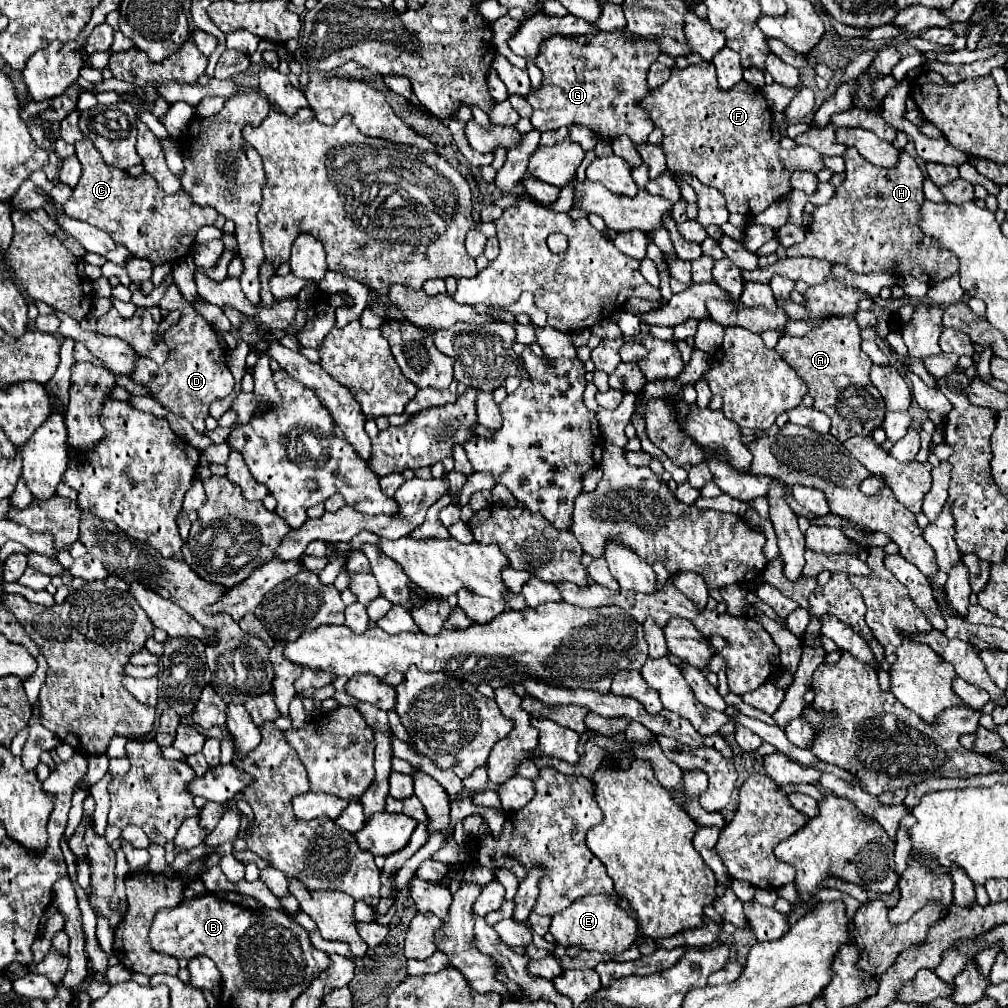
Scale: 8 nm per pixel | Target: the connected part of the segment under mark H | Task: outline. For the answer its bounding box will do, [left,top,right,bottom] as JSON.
[788,149,958,283]

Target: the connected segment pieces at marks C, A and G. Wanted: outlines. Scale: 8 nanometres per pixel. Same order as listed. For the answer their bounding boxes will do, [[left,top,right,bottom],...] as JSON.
[[62,137,218,265],[776,317,886,441],[526,29,662,145]]

